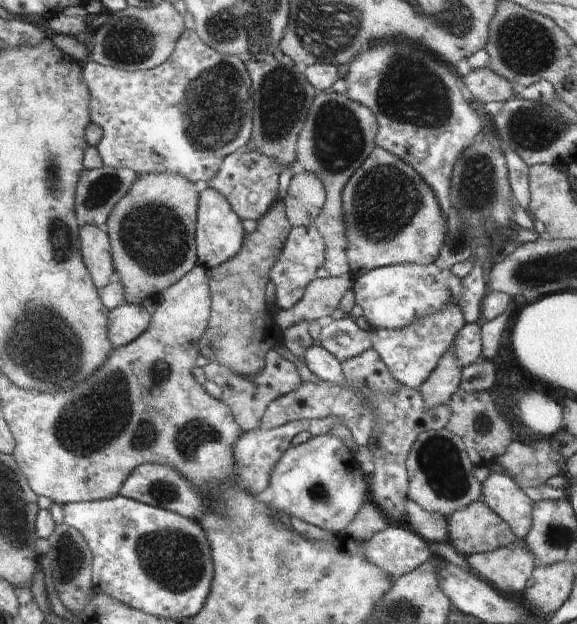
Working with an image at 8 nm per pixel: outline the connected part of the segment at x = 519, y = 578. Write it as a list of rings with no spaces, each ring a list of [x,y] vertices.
[[[511,544],[489,553],[473,553],[466,559],[481,579],[500,590],[501,594],[513,596],[527,587],[527,580],[535,568],[535,557],[523,546]]]

